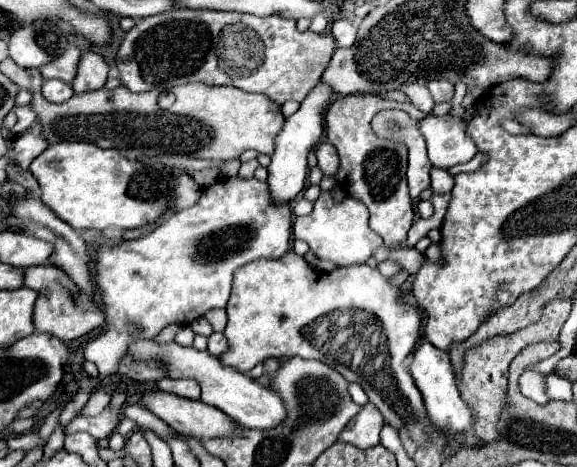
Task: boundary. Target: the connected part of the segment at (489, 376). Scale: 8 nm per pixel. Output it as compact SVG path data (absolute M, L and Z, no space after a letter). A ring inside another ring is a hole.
M524 327L510 335L496 335L486 341L482 341L476 347L470 347L464 357L464 369L460 377L460 393L468 405L472 405L476 413L476 425L474 433L486 443L492 443L498 439L498 419L502 409L506 407L506 385L508 385L508 367L512 359L524 349L532 345L532 327Z

